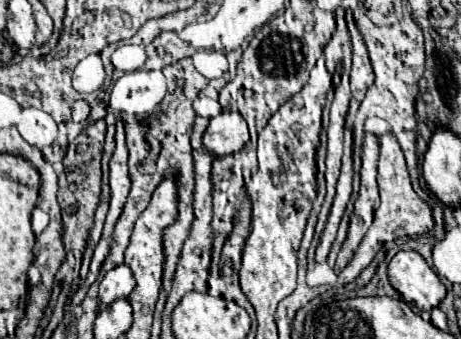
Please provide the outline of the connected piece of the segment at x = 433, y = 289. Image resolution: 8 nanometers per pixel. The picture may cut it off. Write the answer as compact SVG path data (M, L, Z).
M399 251L387 269L389 283L405 303L431 311L445 297L445 285L417 251Z

